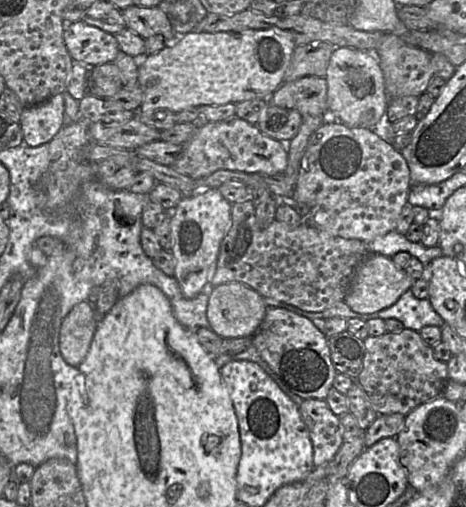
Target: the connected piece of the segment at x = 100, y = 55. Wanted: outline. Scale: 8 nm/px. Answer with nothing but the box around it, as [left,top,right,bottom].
[63,20,120,67]

